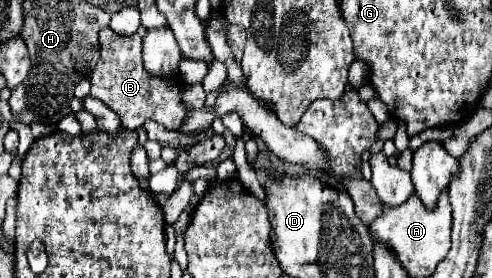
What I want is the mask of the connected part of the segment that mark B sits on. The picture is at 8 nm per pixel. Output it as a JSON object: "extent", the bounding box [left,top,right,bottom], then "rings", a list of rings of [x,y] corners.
{"extent":[90,27,186,129],"rings":[[[110,27],[100,29],[100,59],[90,75],[92,91],[90,95],[100,99],[122,119],[128,129],[140,129],[148,119],[164,125],[166,129],[178,129],[186,119],[186,105],[182,101],[184,81],[180,75],[156,77],[144,69],[142,63],[142,37],[138,33],[122,37]]]}

